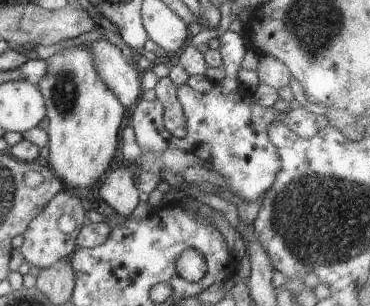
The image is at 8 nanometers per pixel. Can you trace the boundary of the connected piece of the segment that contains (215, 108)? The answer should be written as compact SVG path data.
M227 30L217 37L217 41L219 41L217 51L221 57L221 67L225 69L225 77L221 81L213 82L206 93L193 91L185 84L176 87L177 100L185 115L183 137L145 137L145 123L143 123L145 99L141 99L137 105L133 106L133 112L126 125L133 129L135 143L141 149L141 153L145 149L149 153L167 151L167 149L179 149L192 153L199 145L207 144L210 148L208 159L211 163L210 171L218 175L219 184L231 194L232 198L251 203L269 188L275 180L275 175L281 169L275 147L267 139L267 125L277 121L277 123L283 123L298 137L311 138L318 131L315 124L316 115L307 112L301 106L281 113L255 103L252 93L242 89L236 78L236 74L241 69L243 51L247 51L244 47L244 39L237 33Z

